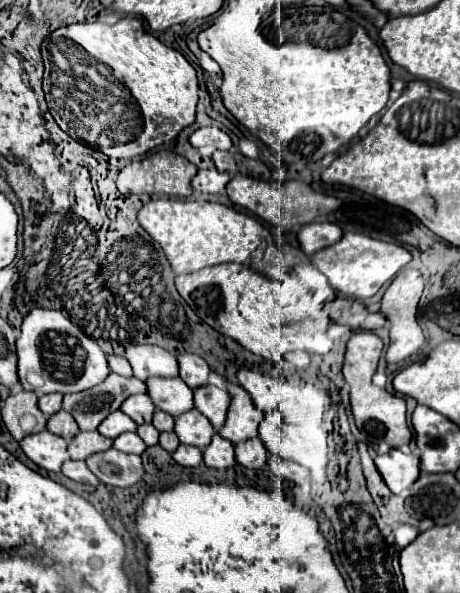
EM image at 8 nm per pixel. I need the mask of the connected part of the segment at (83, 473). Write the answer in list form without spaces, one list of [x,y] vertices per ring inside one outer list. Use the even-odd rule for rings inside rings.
[[[68,461],[62,469],[62,473],[74,481],[80,481],[80,483],[88,483],[88,485],[98,485],[98,477],[92,477],[90,475],[90,469],[84,461]]]

